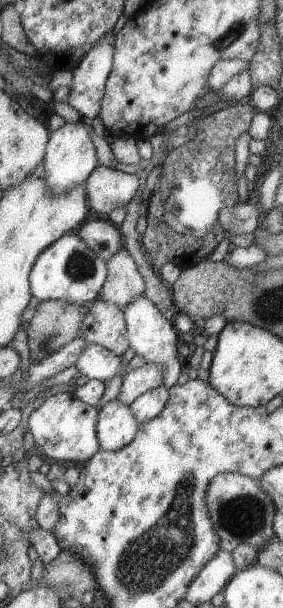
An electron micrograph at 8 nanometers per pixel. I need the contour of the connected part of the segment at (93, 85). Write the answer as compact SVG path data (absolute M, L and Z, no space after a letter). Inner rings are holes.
M105 33L99 43L79 61L72 72L67 104L85 122L97 117L103 97L104 83L110 71L114 53L113 37Z

